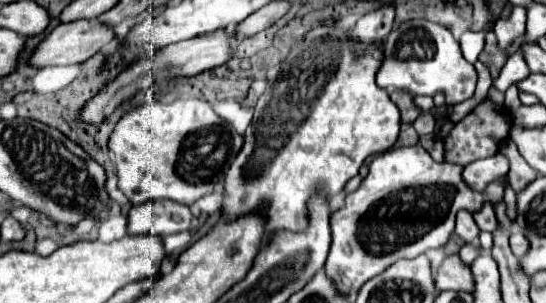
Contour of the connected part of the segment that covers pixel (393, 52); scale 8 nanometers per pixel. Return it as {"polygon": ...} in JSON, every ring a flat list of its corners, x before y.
{"polygon":[[426,19,406,21,382,43,382,63,376,73,376,83,382,89,402,89,412,95,428,97,442,93,448,105,456,105,474,97,476,81,478,73,474,65,462,59,458,41,444,25,436,25]]}

